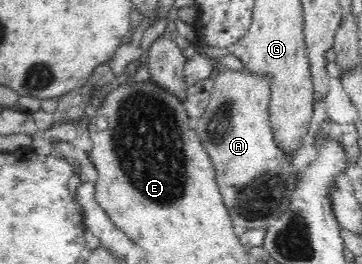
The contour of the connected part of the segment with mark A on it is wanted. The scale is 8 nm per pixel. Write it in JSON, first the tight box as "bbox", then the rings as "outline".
{"bbox":[195,70,297,237],"outline":[[[225,70],[214,75],[214,86],[210,95],[210,102],[195,128],[203,149],[207,151],[210,161],[216,170],[218,183],[224,204],[234,223],[237,237],[248,229],[267,228],[281,213],[289,207],[291,193],[297,186],[297,171],[292,166],[292,159],[283,154],[269,123],[270,87],[269,78],[255,75],[247,70]]]}

